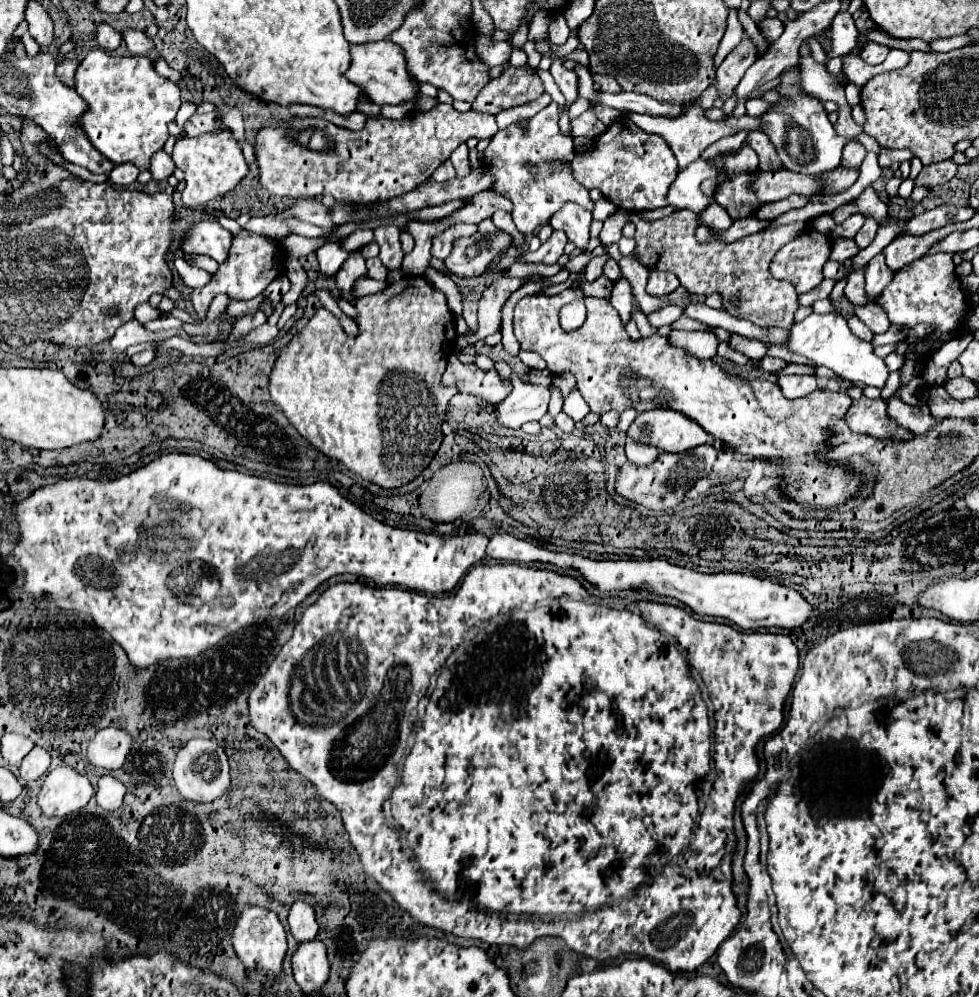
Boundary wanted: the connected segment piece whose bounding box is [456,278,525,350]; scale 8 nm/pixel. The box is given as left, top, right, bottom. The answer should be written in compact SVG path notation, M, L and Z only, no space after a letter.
M501 278L499 282L491 284L483 292L483 298L479 300L479 329L471 334L456 338L456 344L460 350L474 344L478 340L483 340L485 336L493 334L499 328L499 324L501 324L499 322L501 306L523 284L525 284L525 278Z

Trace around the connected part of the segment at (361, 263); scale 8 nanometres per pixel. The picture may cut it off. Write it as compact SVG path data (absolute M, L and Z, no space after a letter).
M353 252L351 258L341 266L341 270L337 272L335 280L337 280L337 288L339 288L339 298L347 300L347 302L355 302L357 296L353 296L353 284L365 276L365 260L359 252Z

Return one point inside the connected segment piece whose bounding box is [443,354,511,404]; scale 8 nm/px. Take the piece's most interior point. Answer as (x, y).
(487, 384)

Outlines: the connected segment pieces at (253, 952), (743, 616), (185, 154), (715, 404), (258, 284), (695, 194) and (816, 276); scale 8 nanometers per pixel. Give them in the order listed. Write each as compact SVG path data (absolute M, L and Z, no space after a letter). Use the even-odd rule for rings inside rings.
M245 906L237 918L235 930L231 934L231 942L235 954L249 970L259 970L267 976L275 976L277 972L281 972L283 958L287 952L287 940L285 940L283 924L279 922L275 912L259 906Z
M495 534L489 540L487 556L499 562L515 562L515 564L553 564L557 568L575 568L581 572L581 576L593 584L595 588L603 592L611 590L639 590L649 586L649 594L655 596L669 596L685 606L689 606L693 612L701 616L715 616L715 618L727 618L733 624L737 624L743 630L757 630L757 628L797 628L801 626L813 612L811 604L795 592L793 588L779 586L769 580L759 580L749 574L699 574L689 568L673 566L665 560L591 560L577 554L567 552L551 552L547 548L539 548L531 544L529 540L519 540L511 534Z
M213 106L215 110L215 120L217 120L217 132L207 132L201 134L197 138L183 138L177 140L175 150L173 150L173 160L177 164L177 168L181 168L185 172L185 190L181 194L181 200L187 208L197 208L207 204L209 200L227 194L229 190L233 190L249 172L249 166L245 162L245 156L241 152L241 146L237 144L233 132L221 122L219 110Z
M567 288L557 296L529 296L517 302L515 314L513 314L513 332L521 344L521 350L533 350L537 352L545 362L551 374L571 372L577 378L577 386L585 402L591 406L591 412L603 414L609 410L623 412L627 408L633 408L637 412L653 410L653 408L671 408L687 418L695 420L707 434L715 438L715 442L721 442L721 446L731 448L739 454L747 454L751 458L761 460L777 460L783 464L783 480L779 480L779 492L781 496L805 504L807 508L819 510L819 508L835 508L843 502L857 496L857 492L863 486L863 478L857 470L839 466L835 462L819 458L823 452L829 450L829 438L831 438L831 424L833 418L845 418L847 408L851 406L851 398L845 392L829 392L829 390L815 390L809 396L789 400L783 396L781 386L771 380L753 380L747 382L745 378L739 378L735 374L729 374L721 366L717 366L713 360L699 360L691 354L687 354L681 348L675 348L669 344L667 336L653 334L649 338L631 340L621 326L621 318L617 310L599 298L587 298L577 288ZM583 300L587 306L587 320L579 330L563 332L559 324L559 310L561 306Z
M241 230L239 234L235 234L229 256L223 264L219 264L219 270L213 274L211 282L203 288L195 288L195 290L191 288L191 292L189 292L189 300L191 300L199 320L207 318L207 310L217 294L227 294L229 300L249 300L249 298L255 298L257 294L261 294L279 274L285 272L285 260L287 260L285 252L279 246L279 242L257 236L247 230Z
M699 160L689 164L685 170L679 172L677 180L669 190L669 204L679 206L679 209L693 210L701 213L710 203L710 198L701 195L699 184L707 178L717 178L719 172L715 166L709 166L707 160Z
M807 228L795 240L787 242L771 262L771 274L787 280L799 294L813 290L823 280L823 266L831 256L831 240L815 228Z

